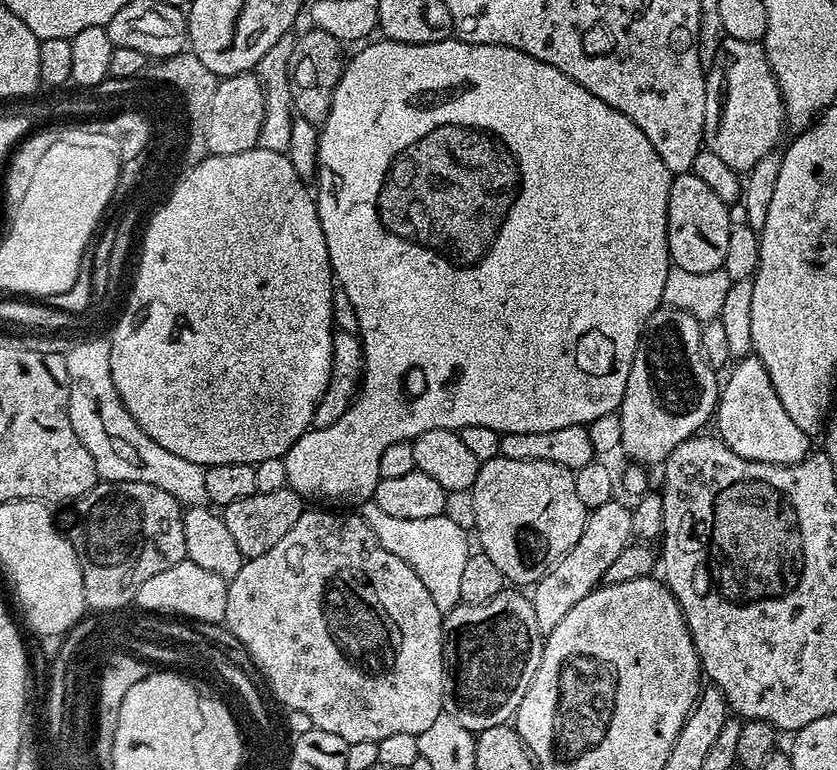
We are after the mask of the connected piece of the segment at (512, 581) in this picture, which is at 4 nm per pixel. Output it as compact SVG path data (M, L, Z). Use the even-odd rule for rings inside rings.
M495 456L481 463L478 478L471 486L474 498L475 535L480 535L479 547L502 570L505 581L512 586L535 586L561 558L578 542L582 526L588 520L589 509L582 506L578 490L574 490L574 472L554 462L537 460L511 460Z

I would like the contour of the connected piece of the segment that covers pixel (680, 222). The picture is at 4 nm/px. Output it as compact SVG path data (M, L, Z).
M680 174L673 179L668 199L668 254L671 263L682 270L690 270L690 274L706 274L723 268L726 262L726 242L730 242L730 234L734 220L728 217L728 208L724 200L697 174Z

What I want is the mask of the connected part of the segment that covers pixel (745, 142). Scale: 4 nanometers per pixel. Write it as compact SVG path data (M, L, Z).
M725 39L724 49L720 57L707 69L704 85L706 86L706 122L705 133L710 134L706 140L707 151L712 151L722 163L736 172L747 174L762 158L773 155L777 151L776 143L780 135L786 132L784 99L780 93L770 62L764 53L763 43L738 42Z

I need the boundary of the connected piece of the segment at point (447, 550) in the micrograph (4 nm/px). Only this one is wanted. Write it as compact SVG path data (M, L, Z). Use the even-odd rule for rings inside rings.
M375 500L359 505L358 514L374 530L379 544L384 549L410 565L429 591L441 614L451 612L460 604L459 584L463 567L466 566L470 555L469 537L466 532L442 514L434 518L393 518L390 514L383 513Z

